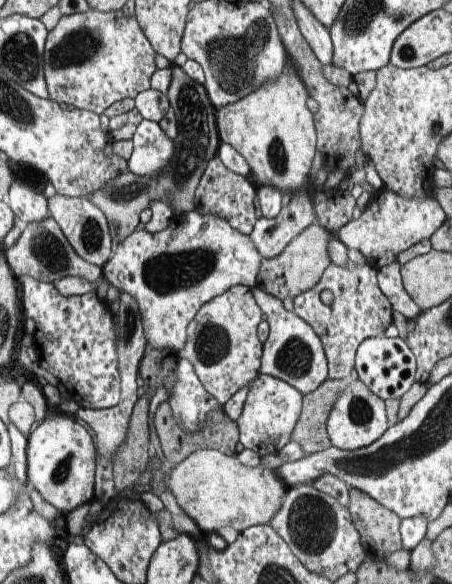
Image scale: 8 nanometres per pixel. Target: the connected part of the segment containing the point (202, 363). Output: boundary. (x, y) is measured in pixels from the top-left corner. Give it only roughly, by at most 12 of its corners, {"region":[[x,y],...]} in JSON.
{"region":[[234,285],[190,321],[190,359],[219,404],[264,358],[262,309]]}

